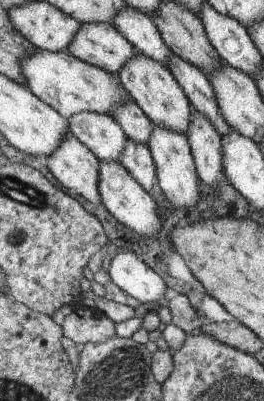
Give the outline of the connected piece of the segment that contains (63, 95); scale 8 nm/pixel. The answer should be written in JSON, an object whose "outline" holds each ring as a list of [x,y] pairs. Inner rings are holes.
{"outline":[[[35,47],[35,52],[27,54],[19,62],[19,66],[22,66],[26,86],[43,102],[50,103],[66,119],[79,112],[111,115],[119,104],[125,104],[125,100],[130,98],[119,76],[83,62],[67,51],[51,52]]]}

